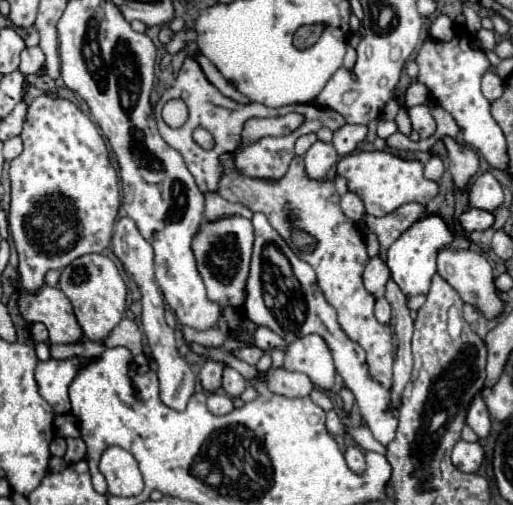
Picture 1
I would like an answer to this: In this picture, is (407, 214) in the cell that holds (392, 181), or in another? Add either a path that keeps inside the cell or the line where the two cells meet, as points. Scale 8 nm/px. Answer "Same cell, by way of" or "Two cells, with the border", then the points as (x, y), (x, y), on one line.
Two cells, with the border (366, 214), (384, 217), (389, 215), (389, 213), (394, 213), (395, 209), (398, 209), (401, 205), (412, 202), (422, 203), (426, 206)

